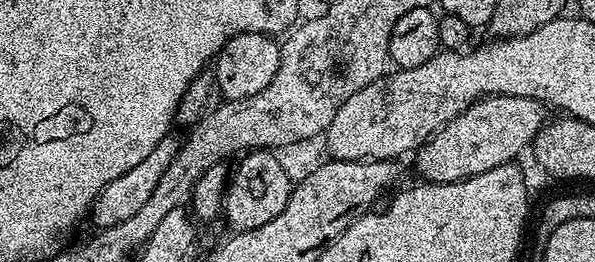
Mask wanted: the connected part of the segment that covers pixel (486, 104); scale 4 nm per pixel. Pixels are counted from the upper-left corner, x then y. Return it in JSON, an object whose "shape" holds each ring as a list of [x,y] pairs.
{"shape":[[[491,95],[472,103],[459,117],[447,121],[415,152],[417,171],[427,183],[457,183],[487,169],[514,162],[530,150],[533,139],[547,122],[545,104],[527,97]]]}

